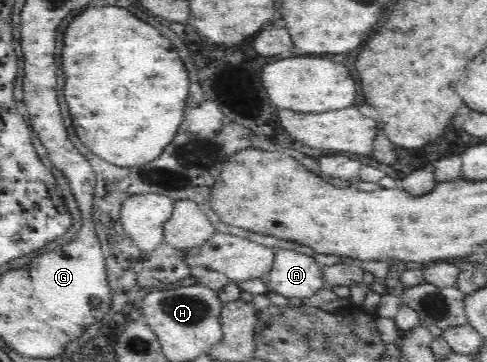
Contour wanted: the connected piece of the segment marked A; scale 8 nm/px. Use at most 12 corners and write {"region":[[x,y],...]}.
{"region":[[275,249],[262,281],[287,299],[322,289],[321,267],[310,256]]}

